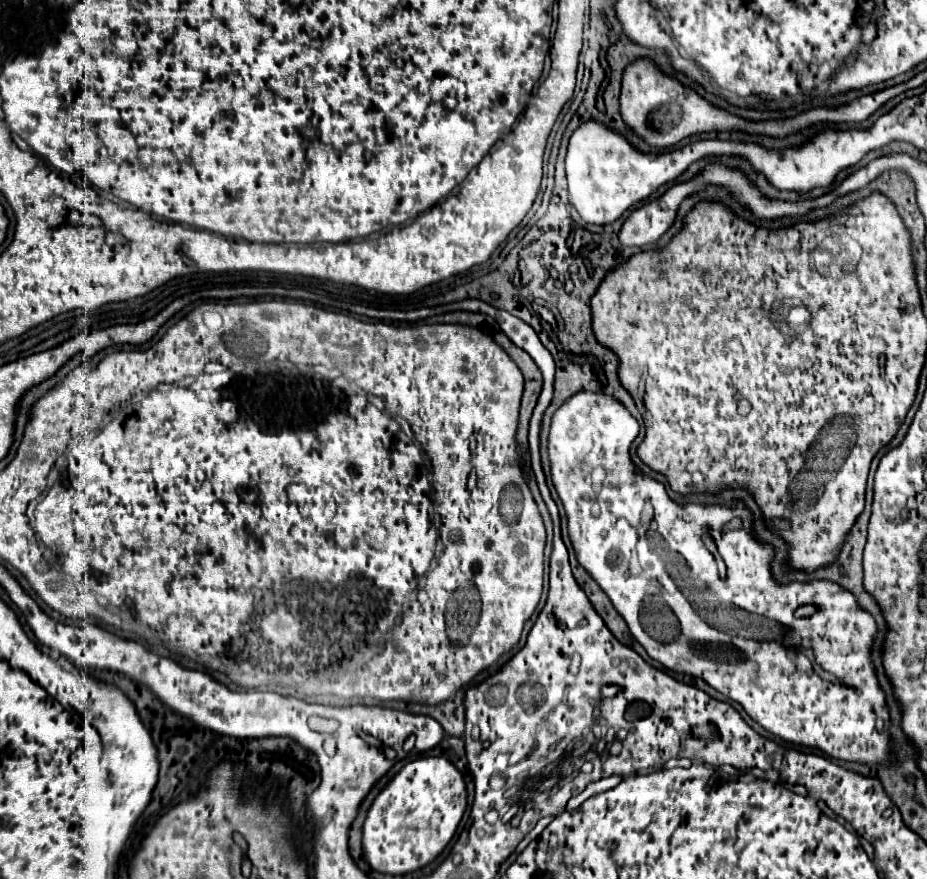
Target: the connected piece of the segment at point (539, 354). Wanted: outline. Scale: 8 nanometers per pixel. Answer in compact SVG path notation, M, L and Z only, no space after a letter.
M501 312L501 330L511 338L511 342L515 344L515 346L519 346L519 348L523 348L533 360L535 360L535 364L539 366L539 370L543 372L543 390L541 390L541 396L539 396L539 402L537 402L537 406L535 406L535 410L533 410L533 418L531 418L531 426L529 426L529 452L531 452L531 466L533 466L533 472L535 472L535 476L537 476L537 484L539 484L539 490L541 490L541 496L543 496L543 500L545 500L545 504L553 504L555 506L555 502L553 502L553 498L551 498L551 494L549 494L549 488L547 488L547 482L545 482L545 474L543 474L543 468L541 468L541 456L539 456L539 430L541 430L541 420L543 420L543 414L545 414L545 410L547 410L547 406L551 404L551 400L553 400L553 380L555 380L555 362L553 362L553 356L549 354L549 350L541 344L541 340L539 340L539 336L535 334L535 330L529 326L529 324L525 324L523 320L519 320L517 316L513 316L513 314L509 314L509 312Z

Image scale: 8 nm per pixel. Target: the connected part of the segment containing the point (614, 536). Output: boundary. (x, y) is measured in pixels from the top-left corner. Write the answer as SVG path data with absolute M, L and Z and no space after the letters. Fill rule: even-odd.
M579 392L579 396L571 396L553 416L551 422L551 432L549 432L549 458L551 458L551 476L555 490L563 502L563 508L567 512L569 520L569 538L575 550L575 556L579 564L589 572L589 576L603 588L603 592L611 598L615 610L625 618L631 634L637 638L637 642L645 648L645 652L661 662L665 668L673 672L683 672L683 674L693 674L703 678L707 684L711 684L715 690L721 694L729 696L731 700L739 702L745 712L767 732L793 742L801 746L811 746L823 750L831 758L839 760L857 760L857 762L867 762L867 764L877 764L877 762L887 762L891 760L891 748L889 748L889 736L881 736L875 728L875 712L873 712L873 698L881 694L875 668L869 658L869 648L873 642L875 634L875 620L871 614L861 610L853 598L851 592L843 590L841 586L829 582L829 580L815 580L809 584L801 582L791 582L789 586L779 586L775 580L769 576L769 556L773 554L769 546L759 544L753 534L751 534L751 512L739 502L735 506L679 506L671 502L671 498L665 492L665 486L643 472L635 470L631 456L629 456L629 446L639 434L639 424L633 420L633 416L625 410L621 402L615 398L609 398L605 394L593 394L593 392ZM739 520L743 522L741 528L733 528L731 522ZM801 606L813 606L815 612L809 618L799 618L797 610ZM761 618L771 618L777 624L785 628L783 640L777 644L777 640L761 640Z

